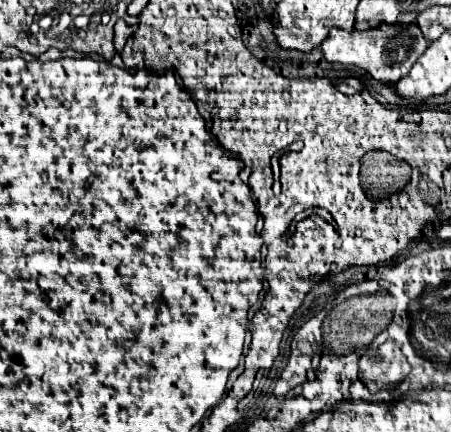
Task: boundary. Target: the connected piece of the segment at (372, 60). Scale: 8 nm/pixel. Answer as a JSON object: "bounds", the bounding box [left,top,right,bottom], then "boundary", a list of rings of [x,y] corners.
{"bounds":[320,24,426,84],"boundary":[[[416,24],[378,26],[376,30],[368,30],[368,32],[360,32],[360,30],[346,32],[340,28],[332,28],[328,38],[320,44],[320,50],[328,62],[338,62],[344,66],[358,66],[382,84],[396,84],[400,78],[404,78],[404,74],[408,74],[412,64],[426,50],[426,40],[420,34],[420,28]]]}

